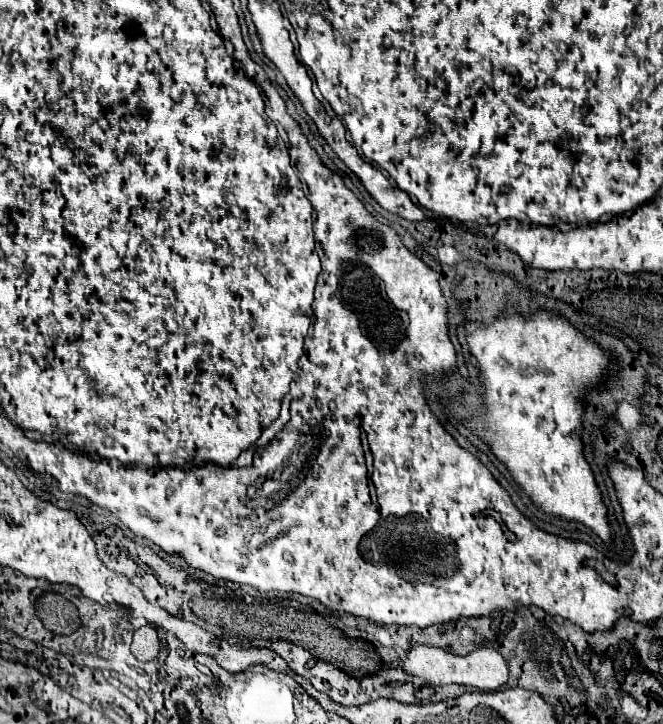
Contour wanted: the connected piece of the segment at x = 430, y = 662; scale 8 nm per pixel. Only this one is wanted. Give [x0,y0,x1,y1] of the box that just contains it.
[401,646,507,690]

